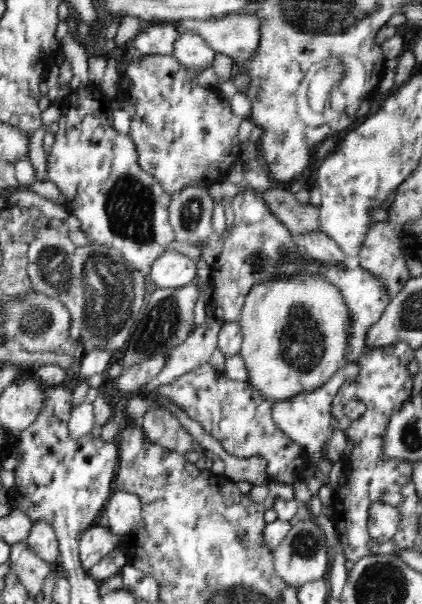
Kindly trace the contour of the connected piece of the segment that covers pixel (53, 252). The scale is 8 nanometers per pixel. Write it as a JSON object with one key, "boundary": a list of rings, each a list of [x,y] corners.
{"boundary":[[[50,227],[35,233],[26,257],[31,287],[50,298],[60,299],[68,307],[74,332],[87,349],[97,348],[97,350],[113,352],[124,346],[124,342],[128,341],[128,336],[136,320],[142,316],[142,310],[146,305],[144,303],[146,272],[131,267],[120,251],[111,250],[98,243],[78,247],[70,241],[68,234]]]}

